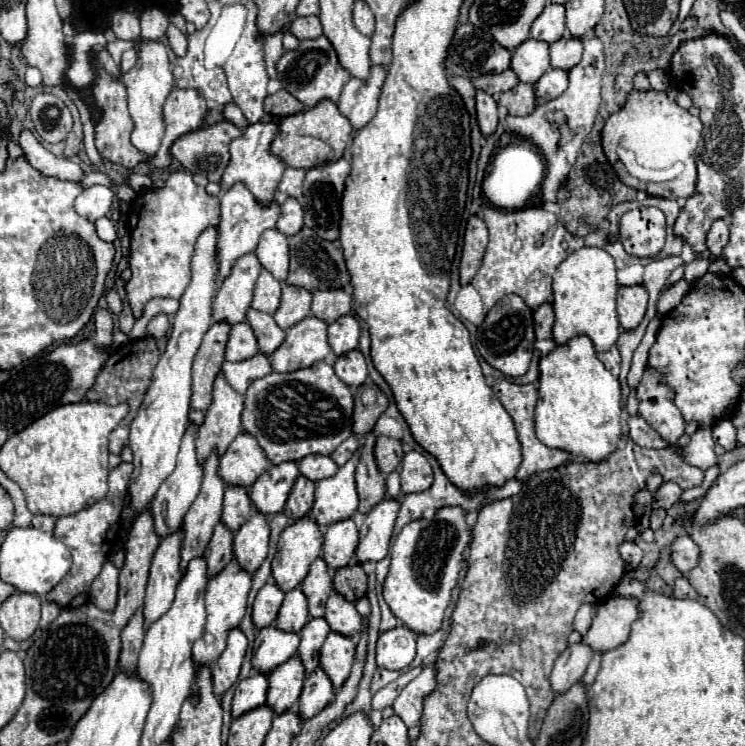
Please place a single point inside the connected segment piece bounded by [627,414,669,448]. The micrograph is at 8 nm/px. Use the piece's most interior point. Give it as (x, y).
(641, 433)

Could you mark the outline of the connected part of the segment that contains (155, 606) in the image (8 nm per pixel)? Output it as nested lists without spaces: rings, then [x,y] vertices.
[[[179,528],[173,534],[161,538],[161,544],[153,556],[143,610],[145,628],[149,628],[151,622],[163,616],[173,604],[175,588],[181,580],[181,542],[183,530]]]

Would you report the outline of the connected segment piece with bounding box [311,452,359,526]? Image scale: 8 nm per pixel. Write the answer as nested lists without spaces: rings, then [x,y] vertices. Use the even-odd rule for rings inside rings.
[[[359,452],[351,456],[351,460],[339,468],[339,472],[331,478],[319,480],[315,486],[315,504],[311,508],[311,516],[317,524],[331,524],[343,518],[349,518],[357,512],[357,490],[355,490],[355,468],[359,464]]]

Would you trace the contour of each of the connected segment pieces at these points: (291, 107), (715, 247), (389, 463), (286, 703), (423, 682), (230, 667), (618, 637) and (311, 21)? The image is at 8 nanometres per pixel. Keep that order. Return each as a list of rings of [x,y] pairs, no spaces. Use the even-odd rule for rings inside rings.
[[[279,90],[271,96],[267,96],[265,100],[265,112],[267,114],[275,114],[275,116],[289,116],[289,114],[297,114],[301,112],[305,106],[295,100],[295,96],[291,96],[287,90]]]
[[[719,218],[707,232],[707,248],[711,250],[711,260],[715,260],[721,254],[727,240],[729,240],[729,222],[727,218]]]
[[[377,436],[377,444],[375,444],[375,458],[379,464],[379,470],[383,474],[391,474],[393,470],[399,468],[401,460],[403,460],[403,444],[395,438],[389,436]]]
[[[291,656],[287,662],[279,664],[269,672],[269,692],[267,706],[271,706],[277,714],[291,710],[299,700],[301,688],[305,680],[305,668],[299,656]]]
[[[431,662],[429,666],[423,666],[421,674],[415,680],[411,680],[397,696],[393,704],[395,714],[401,716],[407,726],[417,726],[423,714],[423,702],[435,690],[435,686],[435,662]]]
[[[233,628],[227,638],[227,648],[219,656],[219,660],[211,664],[213,688],[217,696],[221,696],[225,690],[229,690],[237,682],[245,652],[247,652],[247,638],[239,628]]]
[[[611,596],[599,604],[597,616],[583,636],[593,650],[607,652],[625,644],[631,632],[631,624],[639,618],[639,600],[627,596]]]
[[[305,16],[305,18],[293,18],[289,32],[297,36],[299,40],[315,40],[323,34],[323,26],[319,22],[319,16]]]

